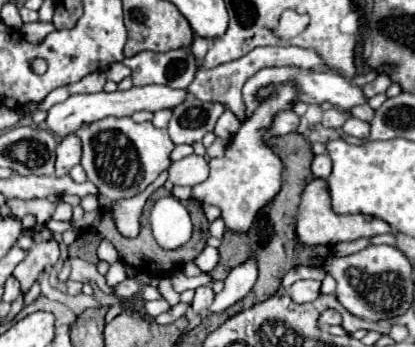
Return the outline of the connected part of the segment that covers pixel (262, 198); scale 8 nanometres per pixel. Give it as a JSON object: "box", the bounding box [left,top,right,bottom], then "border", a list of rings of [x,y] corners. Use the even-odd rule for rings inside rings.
{"box":[192,87,292,233],"border":[[[292,87],[278,89],[266,103],[262,103],[246,121],[242,121],[240,131],[228,143],[224,157],[210,159],[210,175],[206,181],[198,183],[192,193],[194,199],[200,203],[210,203],[222,209],[222,217],[228,231],[244,233],[250,231],[256,213],[280,191],[280,175],[282,175],[282,161],[280,157],[266,145],[264,137],[268,135],[274,117],[282,111],[288,111],[288,103],[292,103]]]}

